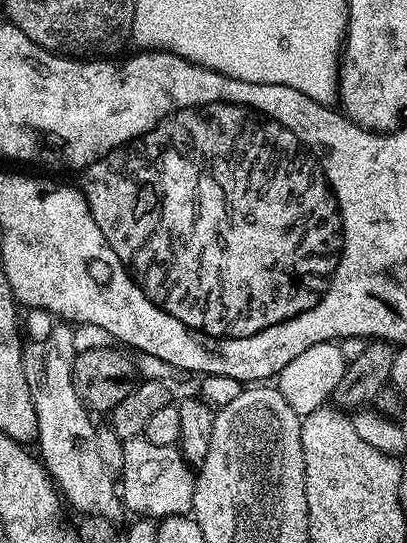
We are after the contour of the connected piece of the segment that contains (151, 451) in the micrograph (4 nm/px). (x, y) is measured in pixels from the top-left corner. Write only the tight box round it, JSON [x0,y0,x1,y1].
[122,437,194,521]

